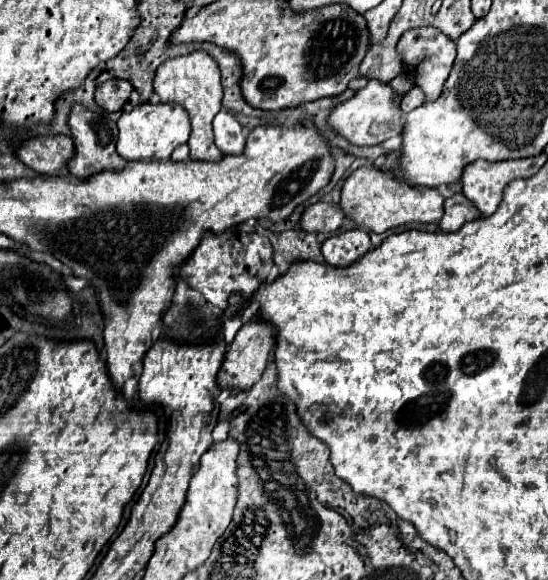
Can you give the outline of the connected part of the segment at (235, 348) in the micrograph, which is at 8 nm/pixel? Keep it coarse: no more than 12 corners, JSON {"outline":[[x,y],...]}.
{"outline":[[260,316],[228,346],[218,384],[246,390],[274,350],[274,328]]}

